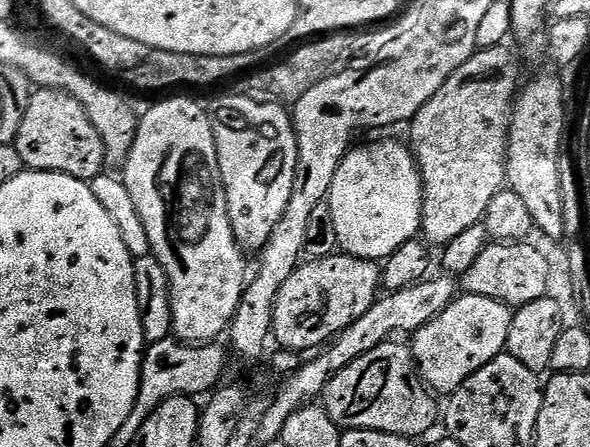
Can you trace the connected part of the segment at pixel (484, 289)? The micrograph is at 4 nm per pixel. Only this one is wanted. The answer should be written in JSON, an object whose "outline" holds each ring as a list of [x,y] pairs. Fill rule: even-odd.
{"outline":[[[489,243],[474,265],[462,276],[462,289],[465,294],[473,293],[479,297],[489,297],[509,307],[519,307],[526,303],[534,303],[534,299],[547,297],[547,279],[552,262],[543,254],[542,249],[536,249],[532,243]]]}

